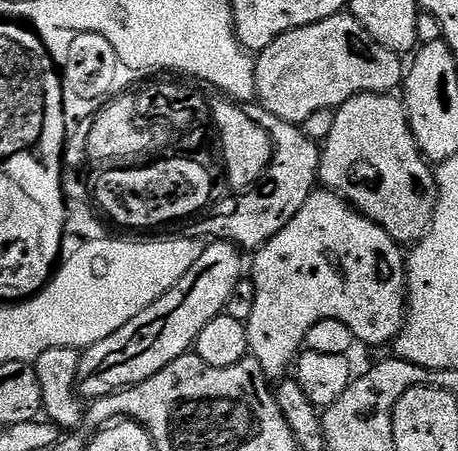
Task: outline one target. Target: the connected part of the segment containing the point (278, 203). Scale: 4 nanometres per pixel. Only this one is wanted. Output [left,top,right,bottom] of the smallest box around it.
[196,103,321,250]

